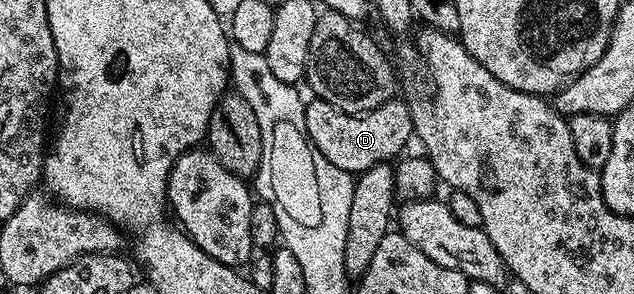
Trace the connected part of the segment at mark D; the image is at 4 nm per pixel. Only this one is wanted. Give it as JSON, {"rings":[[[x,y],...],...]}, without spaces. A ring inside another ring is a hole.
{"rings":[[[312,98],[307,101],[304,117],[306,126],[303,131],[311,147],[316,148],[322,154],[322,158],[326,158],[326,162],[338,166],[338,170],[346,170],[353,174],[364,172],[378,163],[387,164],[395,161],[405,151],[403,148],[414,140],[410,110],[407,103],[400,98],[390,99],[390,106],[383,104],[382,110],[375,108],[374,116],[370,115],[370,118],[368,112],[366,118],[361,118],[355,112],[343,112],[330,106],[330,102]]]}

